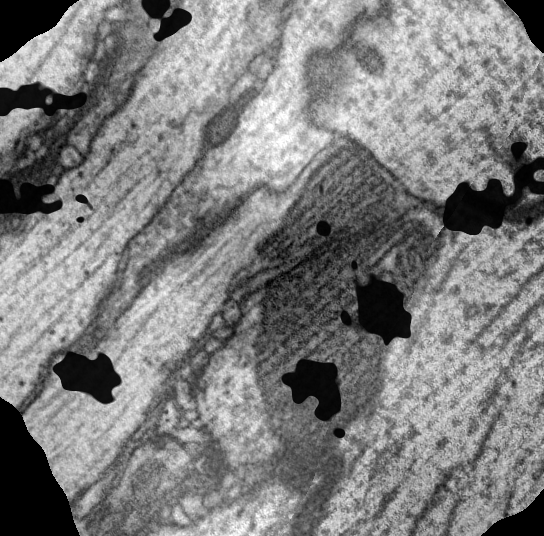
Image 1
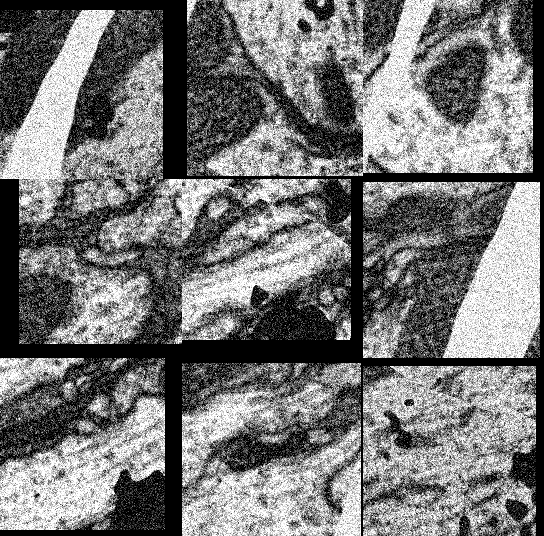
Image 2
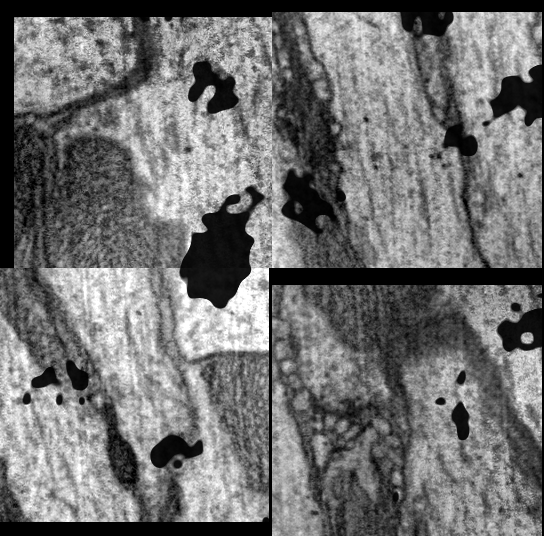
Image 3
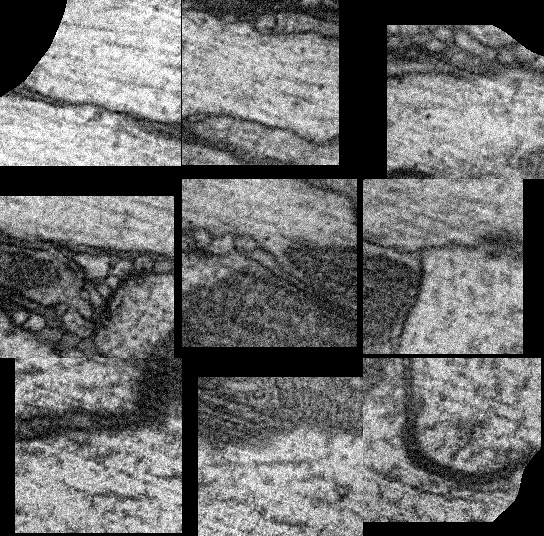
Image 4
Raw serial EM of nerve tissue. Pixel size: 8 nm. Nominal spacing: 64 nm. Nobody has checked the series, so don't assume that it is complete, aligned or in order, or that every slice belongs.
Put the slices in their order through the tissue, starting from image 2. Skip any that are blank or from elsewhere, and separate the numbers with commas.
2, 1, 4, 3

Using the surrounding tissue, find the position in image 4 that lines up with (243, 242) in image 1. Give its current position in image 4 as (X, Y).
(288, 219)

